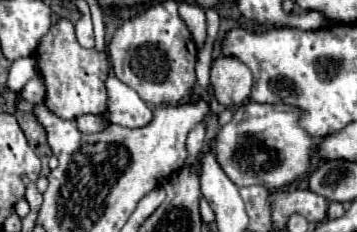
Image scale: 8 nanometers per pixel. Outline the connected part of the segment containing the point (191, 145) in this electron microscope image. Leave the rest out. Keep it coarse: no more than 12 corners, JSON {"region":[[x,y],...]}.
{"region":[[200,121],[186,139],[186,165],[198,163],[206,137],[206,121]]}

